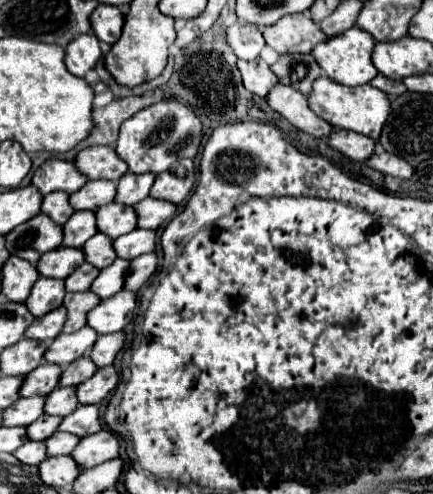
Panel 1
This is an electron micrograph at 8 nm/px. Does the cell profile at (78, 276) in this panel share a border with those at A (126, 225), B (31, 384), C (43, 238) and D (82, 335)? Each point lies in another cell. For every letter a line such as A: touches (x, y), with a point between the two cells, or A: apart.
A: apart
B: apart
C: apart
D: apart

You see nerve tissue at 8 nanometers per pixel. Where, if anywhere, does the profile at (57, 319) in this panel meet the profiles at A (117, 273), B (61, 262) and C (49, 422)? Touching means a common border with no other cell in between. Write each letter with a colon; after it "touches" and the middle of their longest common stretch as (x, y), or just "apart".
A: apart
B: apart
C: apart

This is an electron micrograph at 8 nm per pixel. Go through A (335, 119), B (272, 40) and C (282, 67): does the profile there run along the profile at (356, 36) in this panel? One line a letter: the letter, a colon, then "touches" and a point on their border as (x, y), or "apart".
A: touches (343, 84)
B: touches (318, 43)
C: touches (317, 63)

